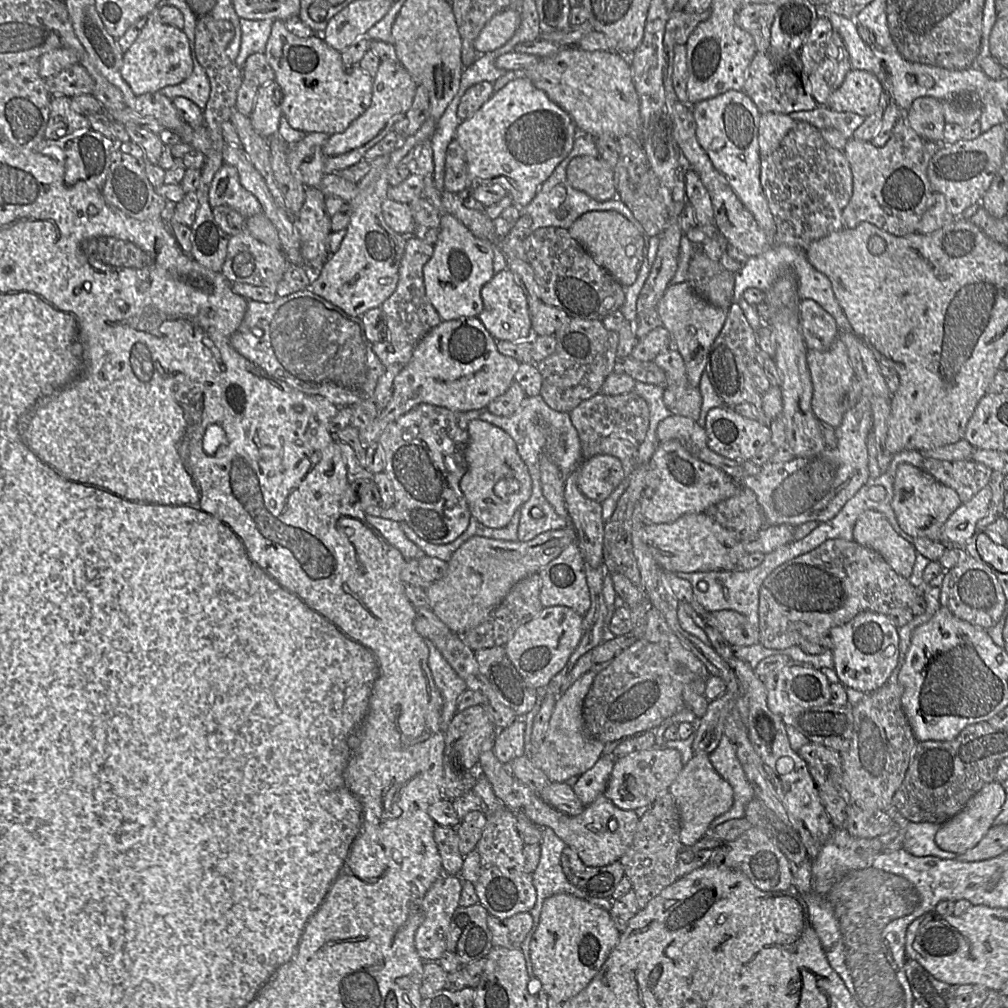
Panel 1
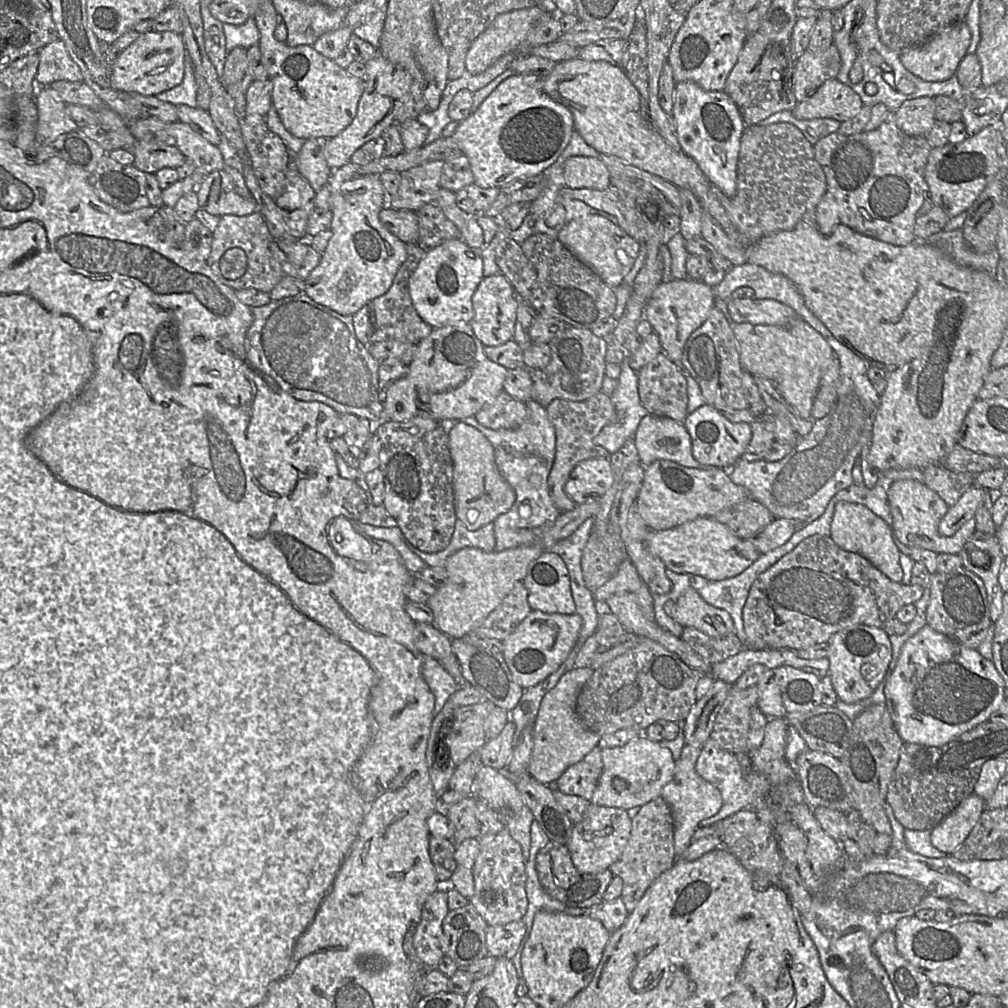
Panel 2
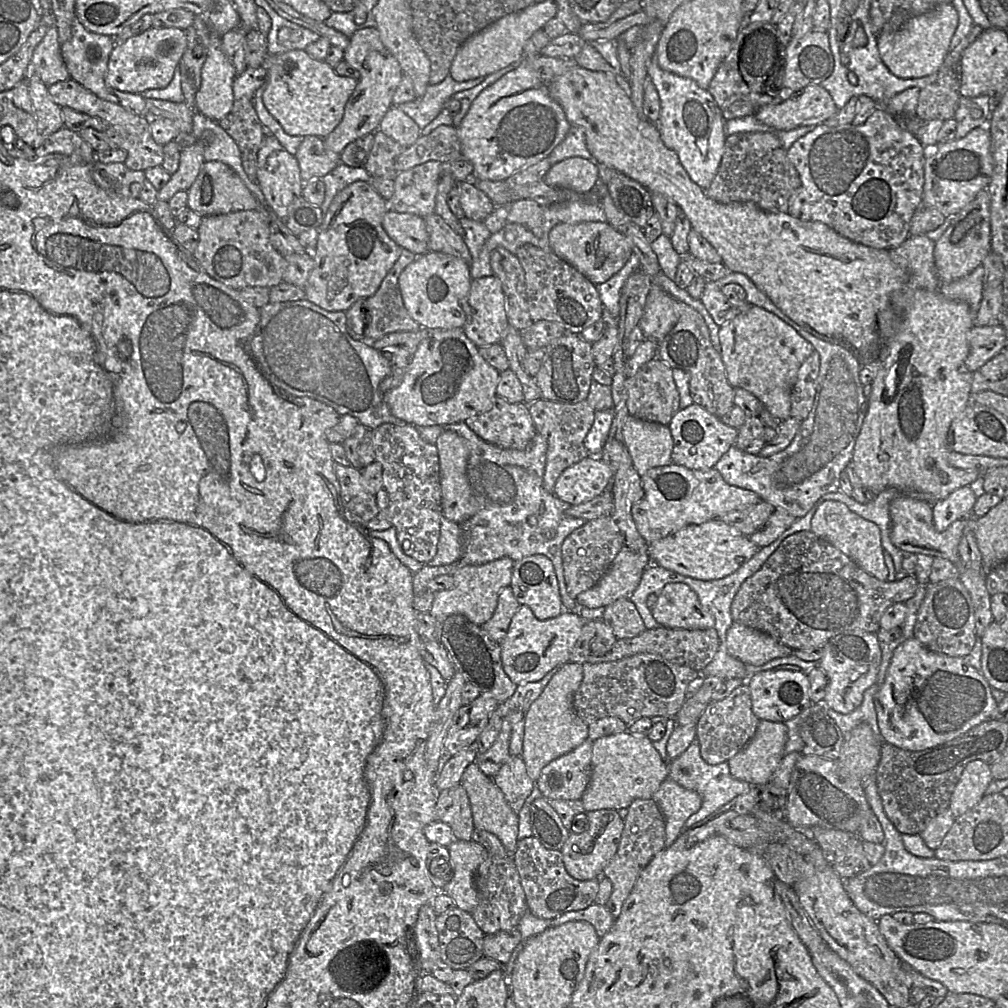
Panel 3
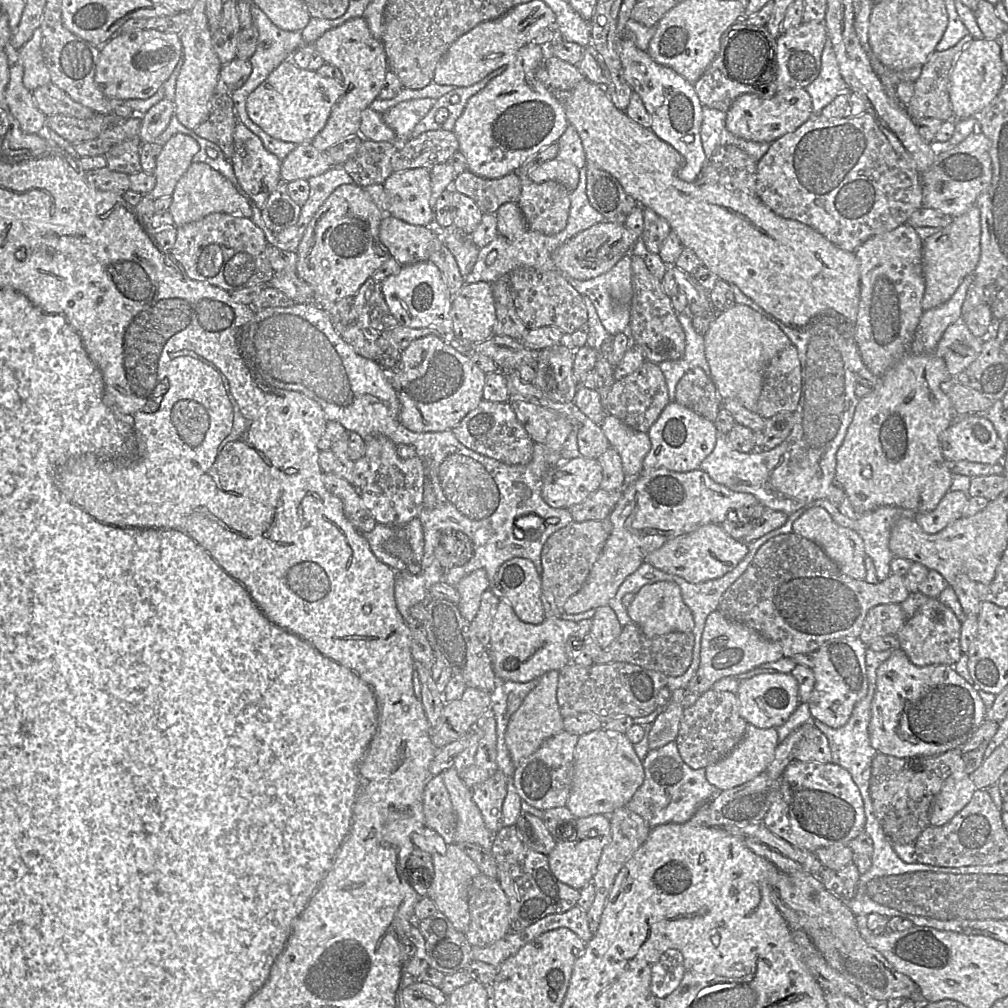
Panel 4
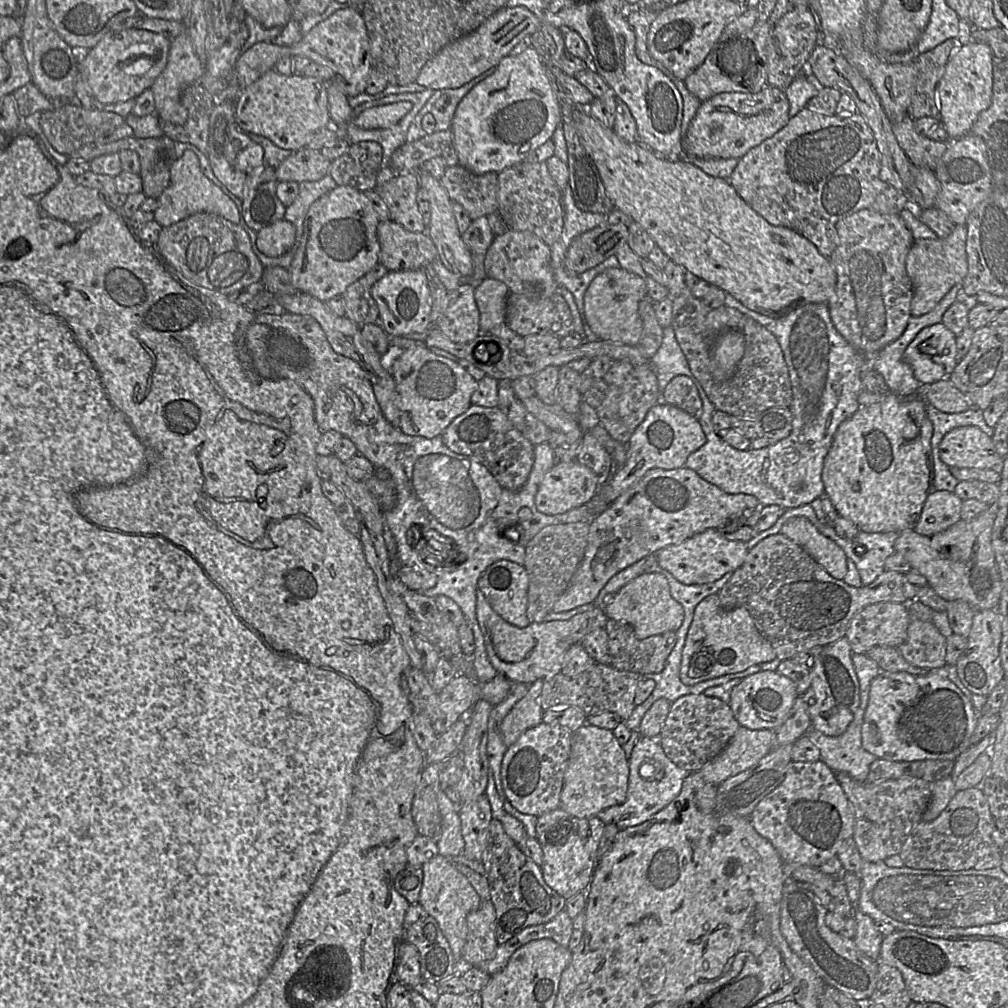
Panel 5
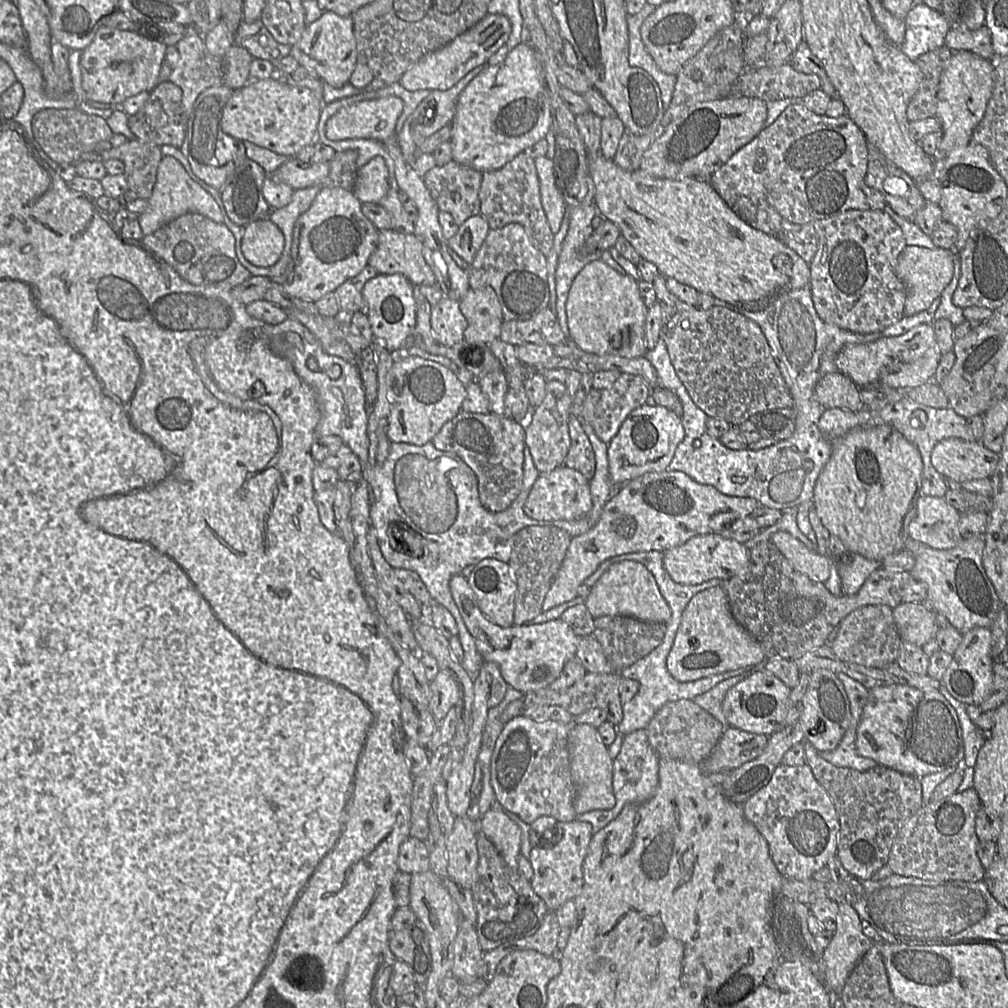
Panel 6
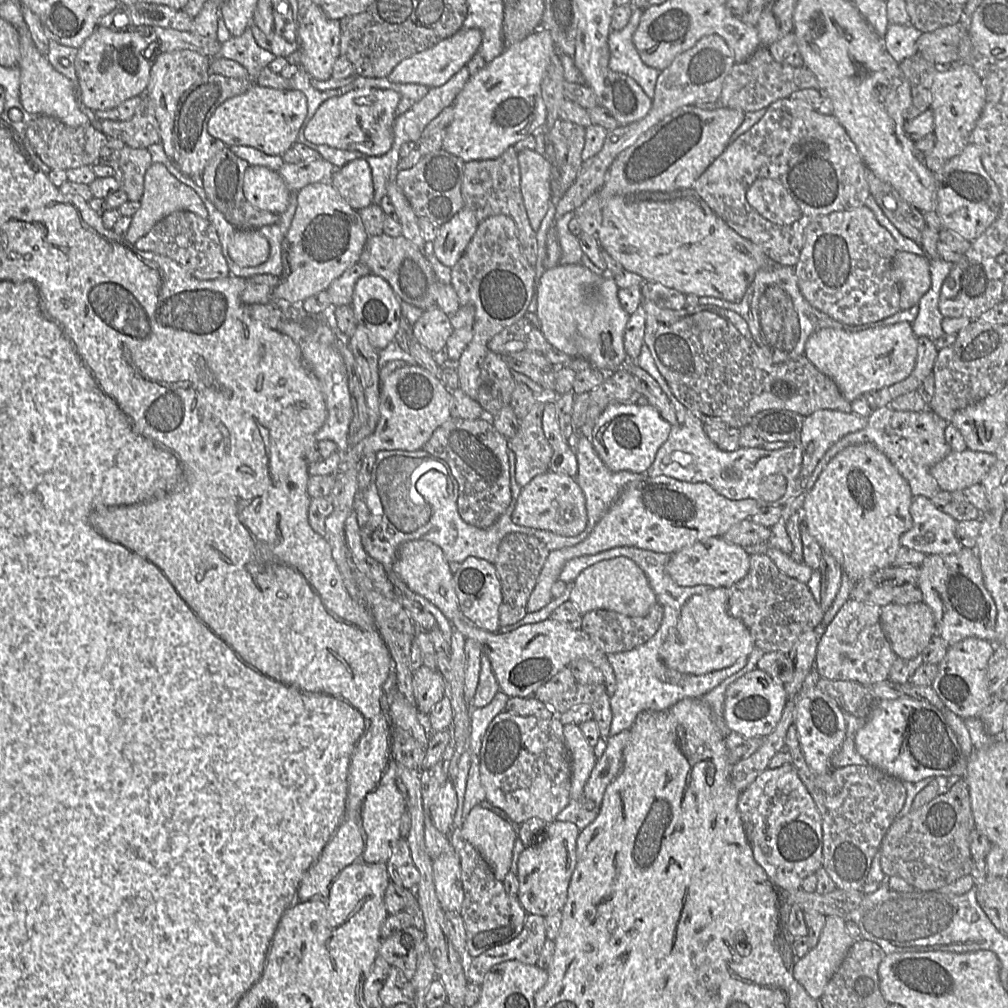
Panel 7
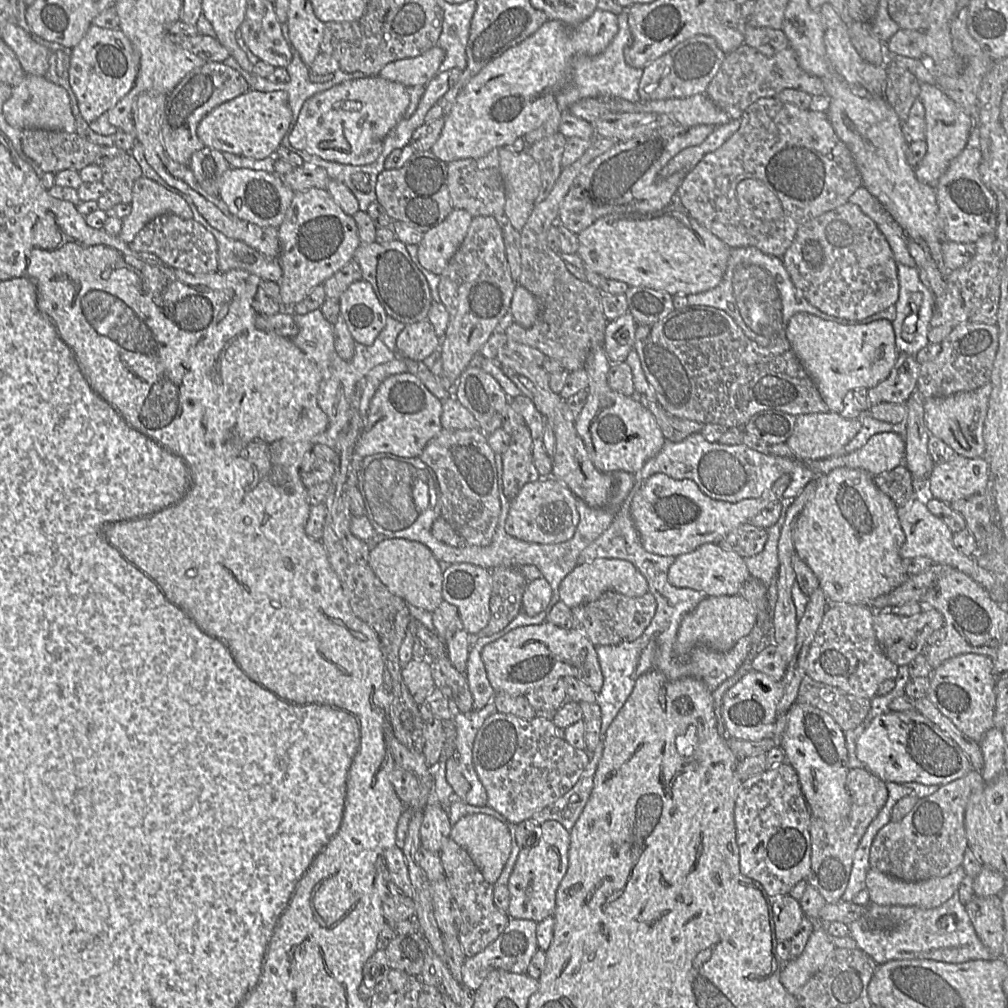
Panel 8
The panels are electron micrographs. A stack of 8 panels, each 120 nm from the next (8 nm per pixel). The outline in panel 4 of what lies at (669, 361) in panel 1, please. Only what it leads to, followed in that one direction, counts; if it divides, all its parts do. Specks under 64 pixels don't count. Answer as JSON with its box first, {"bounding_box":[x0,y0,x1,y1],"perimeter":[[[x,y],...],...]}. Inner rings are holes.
{"bounding_box":[604,361,670,433],"perimeter":[[[645,361],[634,373],[613,384],[604,399],[604,409],[606,415],[615,416],[630,428],[647,433],[670,402],[662,370],[658,364]]]}

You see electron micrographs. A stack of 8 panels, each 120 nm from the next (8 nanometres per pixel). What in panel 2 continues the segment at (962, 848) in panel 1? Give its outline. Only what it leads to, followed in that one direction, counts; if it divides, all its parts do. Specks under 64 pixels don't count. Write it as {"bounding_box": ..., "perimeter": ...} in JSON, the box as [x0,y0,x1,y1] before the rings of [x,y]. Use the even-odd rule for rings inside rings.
{"bounding_box":[931,795,986,854],"perimeter":[[[970,795],[931,829],[931,843],[938,850],[951,854],[965,841],[986,809],[986,800]]]}

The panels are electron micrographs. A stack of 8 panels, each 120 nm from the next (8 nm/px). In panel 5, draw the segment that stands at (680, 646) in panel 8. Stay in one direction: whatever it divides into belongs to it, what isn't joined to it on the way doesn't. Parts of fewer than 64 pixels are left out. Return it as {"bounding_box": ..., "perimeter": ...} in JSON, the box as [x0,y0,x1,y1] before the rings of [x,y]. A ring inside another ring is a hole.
{"bounding_box":[680,594,776,685],"perimeter":[[[711,594],[698,603],[682,650],[680,679],[686,685],[742,672],[754,665],[776,659],[771,643],[758,631],[745,608],[725,609],[718,594]]]}

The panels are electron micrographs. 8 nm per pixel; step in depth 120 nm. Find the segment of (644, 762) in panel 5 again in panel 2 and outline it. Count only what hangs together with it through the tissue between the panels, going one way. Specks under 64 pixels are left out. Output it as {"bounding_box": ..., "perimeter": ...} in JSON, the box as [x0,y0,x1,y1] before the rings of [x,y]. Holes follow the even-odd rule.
{"bounding_box":[695,738,770,827],"perimeter":[[[710,738],[701,747],[701,753],[697,759],[695,769],[703,779],[714,785],[722,796],[722,807],[719,812],[702,820],[700,827],[710,826],[740,810],[754,808],[758,798],[764,798],[770,789],[769,782],[762,773],[754,769],[750,772],[745,772],[735,754],[721,749]]]}

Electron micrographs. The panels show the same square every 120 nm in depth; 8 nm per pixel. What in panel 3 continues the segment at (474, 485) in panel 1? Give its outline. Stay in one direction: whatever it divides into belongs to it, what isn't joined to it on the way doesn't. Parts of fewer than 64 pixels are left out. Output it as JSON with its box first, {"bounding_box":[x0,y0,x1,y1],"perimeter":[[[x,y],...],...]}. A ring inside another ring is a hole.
{"bounding_box":[434,430,479,525],"perimeter":[[[448,430],[444,431],[434,444],[438,450],[440,466],[442,517],[460,525],[479,511],[479,502],[467,483],[466,467],[470,454],[468,442],[456,432]]]}

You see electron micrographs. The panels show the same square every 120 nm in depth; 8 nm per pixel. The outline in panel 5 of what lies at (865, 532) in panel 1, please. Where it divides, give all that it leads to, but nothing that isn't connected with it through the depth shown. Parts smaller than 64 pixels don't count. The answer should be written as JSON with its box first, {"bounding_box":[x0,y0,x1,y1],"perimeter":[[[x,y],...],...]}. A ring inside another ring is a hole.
{"bounding_box":[781,518,848,580],"perimeter":[[[808,518],[790,519],[781,534],[802,547],[833,578],[842,580],[848,571],[848,558],[844,550],[823,535]]]}

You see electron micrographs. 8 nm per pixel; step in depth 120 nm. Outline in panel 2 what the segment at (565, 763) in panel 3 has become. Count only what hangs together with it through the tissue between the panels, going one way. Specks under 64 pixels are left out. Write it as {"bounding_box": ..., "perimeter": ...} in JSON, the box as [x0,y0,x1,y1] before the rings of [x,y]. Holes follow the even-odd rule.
{"bounding_box":[554,746,603,801],"perimeter":[[[596,746],[581,761],[568,767],[555,781],[554,788],[590,801],[603,771],[601,750]]]}

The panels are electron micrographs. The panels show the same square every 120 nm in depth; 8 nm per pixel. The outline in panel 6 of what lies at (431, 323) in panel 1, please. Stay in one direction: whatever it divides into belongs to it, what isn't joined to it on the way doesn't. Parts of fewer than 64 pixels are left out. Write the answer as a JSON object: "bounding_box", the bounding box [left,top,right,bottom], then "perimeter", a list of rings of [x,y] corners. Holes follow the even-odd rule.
{"bounding_box":[335,265,377,317],"perimeter":[[[367,265],[358,275],[348,279],[335,290],[343,317],[365,311],[366,302],[362,290],[365,283],[377,275],[377,270]]]}

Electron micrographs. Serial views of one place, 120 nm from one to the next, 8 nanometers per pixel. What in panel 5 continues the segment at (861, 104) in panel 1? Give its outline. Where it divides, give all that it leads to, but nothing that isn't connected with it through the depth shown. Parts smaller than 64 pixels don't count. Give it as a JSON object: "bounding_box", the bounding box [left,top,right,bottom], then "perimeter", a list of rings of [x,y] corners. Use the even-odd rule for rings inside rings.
{"bounding_box":[682,86,790,158],"perimeter":[[[766,86],[758,93],[722,93],[701,102],[682,138],[683,157],[742,158],[789,122],[790,105],[784,91],[785,89]]]}

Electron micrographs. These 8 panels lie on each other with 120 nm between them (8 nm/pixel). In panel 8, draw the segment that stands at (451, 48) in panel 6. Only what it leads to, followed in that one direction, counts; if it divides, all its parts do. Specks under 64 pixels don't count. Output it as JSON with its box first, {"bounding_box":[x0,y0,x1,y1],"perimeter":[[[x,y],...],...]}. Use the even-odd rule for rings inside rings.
{"bounding_box":[379,45,446,88],"perimeter":[[[435,45],[423,54],[397,60],[385,65],[379,76],[385,80],[400,83],[407,88],[426,86],[438,74],[446,53]]]}

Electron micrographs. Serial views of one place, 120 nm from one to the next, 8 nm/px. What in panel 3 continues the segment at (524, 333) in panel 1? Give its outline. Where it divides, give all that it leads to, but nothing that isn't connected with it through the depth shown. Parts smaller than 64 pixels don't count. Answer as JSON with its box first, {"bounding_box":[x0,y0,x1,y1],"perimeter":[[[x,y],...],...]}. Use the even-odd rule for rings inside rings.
{"bounding_box":[462,276,509,347],"perimeter":[[[496,276],[472,279],[469,292],[464,299],[464,312],[466,319],[462,329],[477,347],[501,343],[509,329],[509,323],[501,281]]]}

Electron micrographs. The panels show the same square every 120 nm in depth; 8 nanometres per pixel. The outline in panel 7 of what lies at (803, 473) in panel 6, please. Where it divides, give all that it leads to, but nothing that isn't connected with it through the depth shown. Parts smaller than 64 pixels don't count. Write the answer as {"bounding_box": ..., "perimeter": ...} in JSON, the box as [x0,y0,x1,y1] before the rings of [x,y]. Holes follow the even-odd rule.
{"bounding_box":[635,263,869,507],"perimeter":[[[771,263],[760,269],[739,301],[729,302],[714,297],[699,297],[699,305],[714,305],[739,314],[747,322],[752,337],[764,355],[774,363],[803,356],[808,338],[817,330],[836,328],[861,331],[869,328],[867,324],[845,325],[811,306],[801,294],[794,268],[778,263]],[[643,345],[635,362],[657,381],[671,401],[678,420],[678,424],[672,427],[667,441],[660,447],[654,462],[646,471],[647,476],[663,475],[688,483],[707,483],[727,499],[754,499],[760,507],[784,507],[802,494],[799,475],[803,462],[803,447],[799,439],[787,444],[783,449],[773,451],[743,447],[735,451],[720,450],[705,433],[703,422],[674,396],[646,345]]]}

